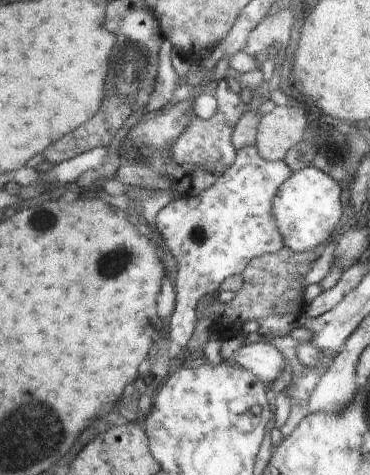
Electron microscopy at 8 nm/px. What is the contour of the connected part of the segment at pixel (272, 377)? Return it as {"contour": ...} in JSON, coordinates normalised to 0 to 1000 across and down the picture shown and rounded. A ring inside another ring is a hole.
{"contour":[[[708,720],[657,724],[627,743],[624,754],[646,773],[681,781],[722,806],[746,802],[776,764],[749,733]]]}

